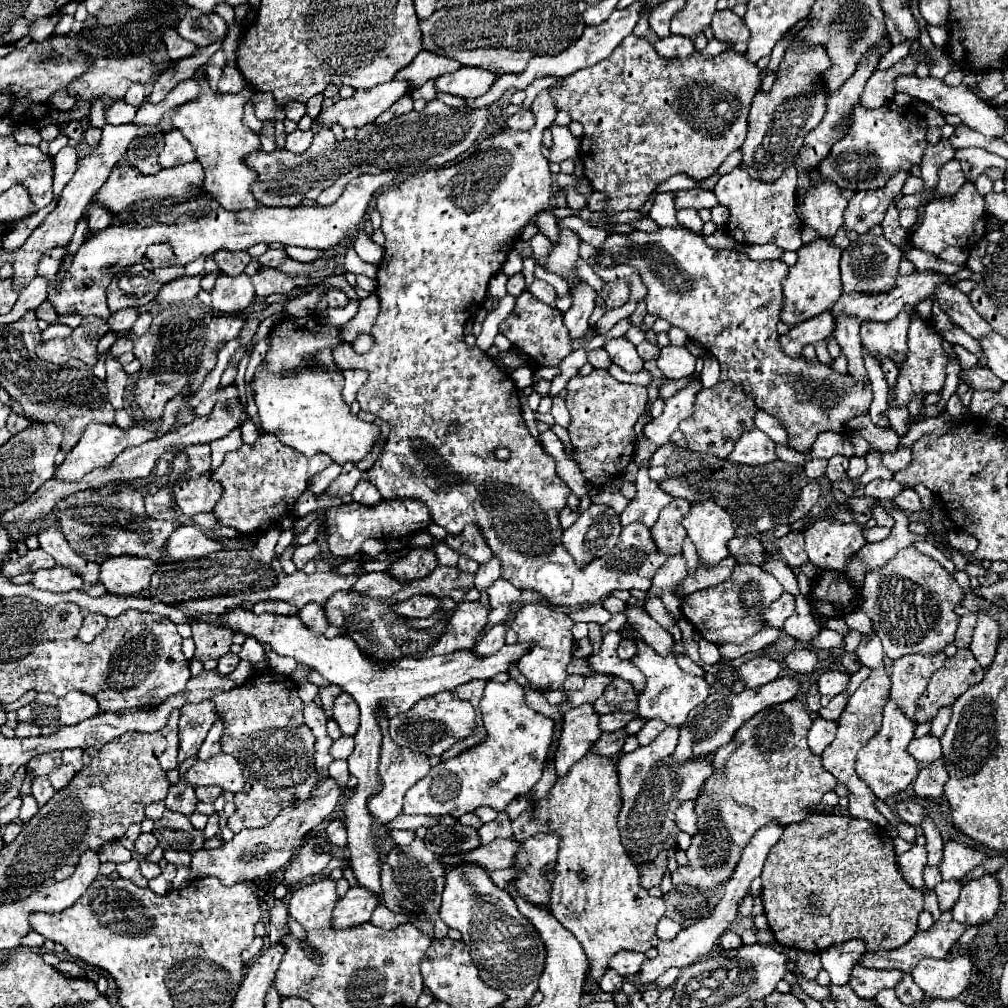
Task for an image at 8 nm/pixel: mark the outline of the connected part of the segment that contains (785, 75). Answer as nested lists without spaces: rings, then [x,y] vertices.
[[[790,47],[790,51],[784,53],[784,59],[776,71],[776,83],[772,87],[772,91],[768,95],[758,93],[752,101],[752,109],[750,109],[750,127],[748,127],[748,137],[742,145],[742,165],[748,167],[750,175],[754,175],[754,179],[776,179],[778,175],[782,175],[782,171],[786,167],[792,165],[792,159],[796,155],[796,151],[802,147],[804,137],[822,121],[822,115],[826,113],[826,97],[822,95],[822,83],[818,83],[818,75],[822,75],[822,71],[826,71],[826,67],[830,67],[830,59],[824,51],[824,47]]]

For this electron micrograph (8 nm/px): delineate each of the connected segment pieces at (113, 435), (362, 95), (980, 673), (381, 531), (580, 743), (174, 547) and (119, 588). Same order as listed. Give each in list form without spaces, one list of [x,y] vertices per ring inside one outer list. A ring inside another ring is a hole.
[[[90,423],[86,429],[90,429],[90,435],[82,435],[82,439],[78,441],[76,447],[72,447],[72,451],[66,455],[64,463],[56,469],[56,479],[58,481],[80,481],[86,473],[90,473],[92,469],[98,467],[108,467],[118,453],[122,453],[128,447],[134,445],[142,445],[148,439],[154,439],[156,433],[148,431],[144,427],[132,427],[132,429],[120,429],[116,425],[106,425],[106,423]]]
[[[388,81],[382,83],[370,91],[356,91],[350,99],[340,99],[328,109],[324,109],[314,123],[320,125],[342,125],[348,127],[362,127],[366,123],[372,123],[380,113],[384,113],[394,101],[398,101],[402,95],[408,93],[410,83],[402,81]]]
[[[958,649],[954,657],[948,657],[944,667],[938,669],[926,689],[926,695],[922,695],[922,719],[918,723],[924,723],[928,719],[934,719],[938,707],[952,705],[970,685],[980,683],[984,677],[984,669],[978,665],[970,649]]]
[[[392,499],[380,501],[378,505],[364,507],[354,501],[333,506],[324,513],[324,523],[328,527],[328,545],[334,556],[352,558],[360,551],[362,543],[368,537],[376,537],[386,541],[388,537],[404,537],[416,531],[422,531],[430,525],[430,511],[422,501],[416,499]],[[400,533],[400,535],[398,535]]]
[[[582,705],[568,711],[562,719],[562,733],[556,751],[556,773],[566,775],[566,771],[586,755],[600,733],[598,713],[592,705]]]
[[[178,527],[168,541],[164,543],[162,551],[160,551],[160,559],[164,561],[184,561],[184,559],[198,559],[204,557],[212,551],[224,549],[220,541],[214,541],[212,537],[208,537],[206,533],[202,533],[198,527]]]
[[[122,555],[122,557],[108,557],[100,565],[98,581],[108,589],[108,593],[126,597],[134,593],[142,593],[150,585],[150,577],[156,571],[156,563],[150,559]]]

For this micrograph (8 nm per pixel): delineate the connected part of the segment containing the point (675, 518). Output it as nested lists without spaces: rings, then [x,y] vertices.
[[[672,499],[662,511],[656,525],[650,529],[652,541],[658,553],[668,559],[682,553],[682,543],[686,539],[686,531],[682,527],[682,519],[688,515],[690,503],[684,499]]]

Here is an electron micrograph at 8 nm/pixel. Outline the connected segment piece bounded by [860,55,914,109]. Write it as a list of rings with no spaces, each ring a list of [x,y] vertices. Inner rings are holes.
[[[908,55],[902,63],[894,65],[894,67],[888,69],[888,71],[876,71],[876,73],[868,79],[860,103],[862,103],[864,107],[874,109],[874,107],[882,107],[884,103],[892,101],[892,97],[894,97],[894,93],[896,93],[892,81],[894,81],[898,75],[904,75],[904,73],[908,73],[908,75],[914,73],[914,59],[912,59],[910,55]]]

